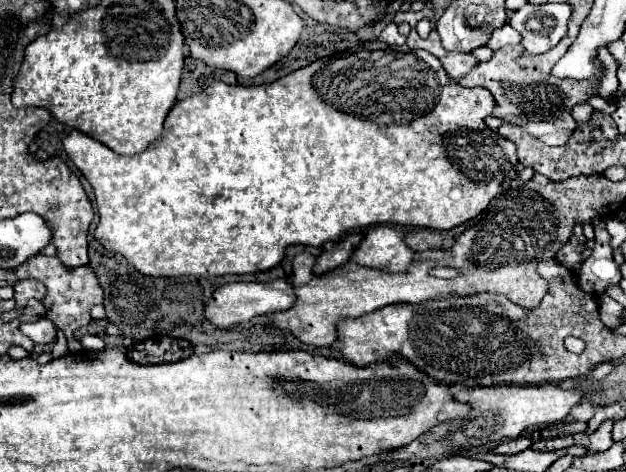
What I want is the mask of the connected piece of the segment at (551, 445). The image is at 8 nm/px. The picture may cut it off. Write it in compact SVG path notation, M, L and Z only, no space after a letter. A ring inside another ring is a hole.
M563 435L563 437L553 437L553 439L547 439L545 441L545 447L547 451L557 451L557 449L565 449L565 447L571 447L573 445L573 437L571 435Z

